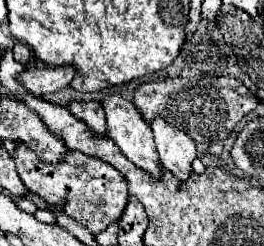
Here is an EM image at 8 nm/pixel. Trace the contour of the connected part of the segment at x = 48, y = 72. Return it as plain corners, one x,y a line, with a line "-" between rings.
48,66
48,68
34,68
34,70
24,70
20,74
20,82
26,86
28,92
36,96
44,96
48,92
58,92
62,88
70,86
70,80
74,78
76,68
74,66

